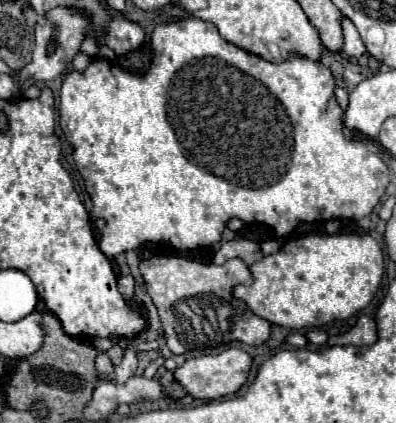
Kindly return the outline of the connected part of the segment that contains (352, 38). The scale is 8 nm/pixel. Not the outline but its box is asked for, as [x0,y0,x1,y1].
[342,18,366,58]

